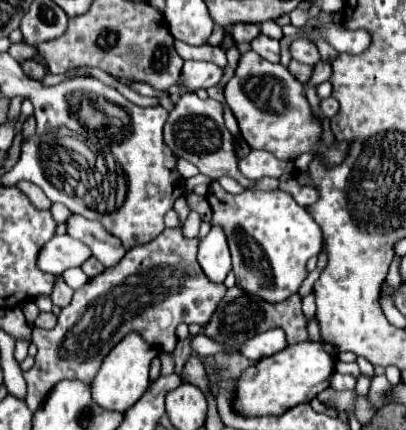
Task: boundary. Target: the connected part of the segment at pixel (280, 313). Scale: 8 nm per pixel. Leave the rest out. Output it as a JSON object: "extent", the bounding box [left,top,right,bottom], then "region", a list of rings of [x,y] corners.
{"extent":[204,287,308,355],"region":[[[232,287],[226,291],[222,303],[218,305],[218,309],[214,311],[214,315],[210,317],[208,325],[204,327],[204,335],[226,345],[224,353],[232,355],[232,353],[238,353],[238,343],[244,343],[244,339],[252,339],[254,335],[262,333],[262,331],[268,331],[268,329],[274,329],[274,327],[280,327],[286,331],[286,337],[290,343],[304,343],[308,341],[308,333],[306,333],[306,317],[302,313],[302,307],[300,307],[300,297],[298,295],[292,295],[290,299],[282,301],[282,303],[276,303],[276,305],[270,305],[254,295],[248,295],[244,293],[242,289],[238,287]]]}

